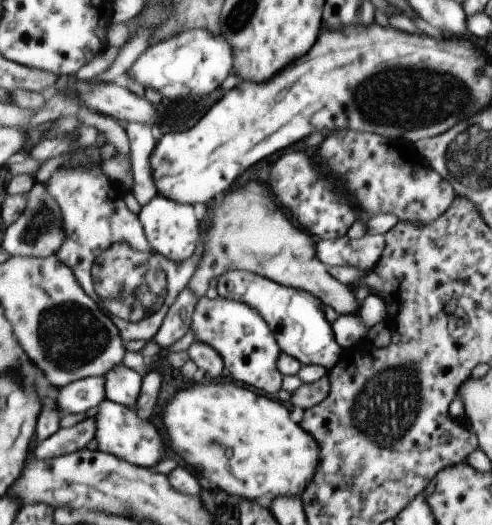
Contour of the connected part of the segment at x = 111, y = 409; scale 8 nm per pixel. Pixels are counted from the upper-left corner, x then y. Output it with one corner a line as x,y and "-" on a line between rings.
106,398
101,402
96,418
98,425
96,440
101,451
115,454
136,466
148,468
154,468
166,456
166,444
158,428
150,422
150,418
143,417
136,410

